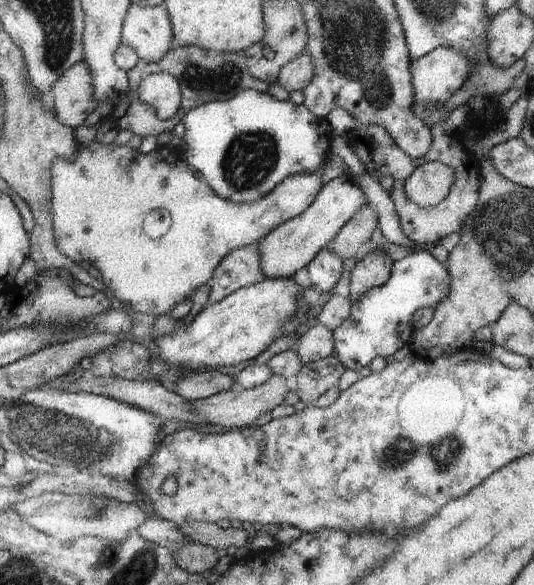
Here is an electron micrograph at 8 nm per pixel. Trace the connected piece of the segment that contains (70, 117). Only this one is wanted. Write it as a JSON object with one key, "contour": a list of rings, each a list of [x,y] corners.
{"contour":[[[83,60],[66,70],[50,88],[54,98],[54,114],[64,126],[76,129],[98,106],[94,98],[94,80]]]}

